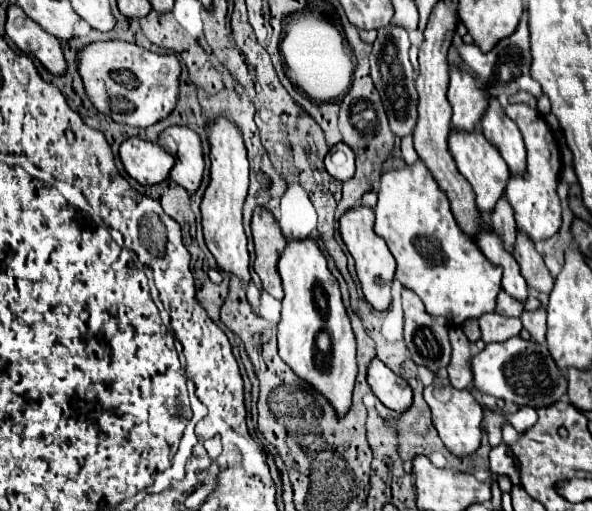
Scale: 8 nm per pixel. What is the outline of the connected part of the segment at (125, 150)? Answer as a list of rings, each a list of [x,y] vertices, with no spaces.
[[[131,137],[119,149],[123,167],[129,177],[141,185],[157,185],[169,177],[175,161],[161,145]]]

